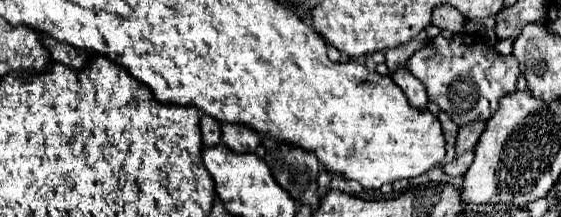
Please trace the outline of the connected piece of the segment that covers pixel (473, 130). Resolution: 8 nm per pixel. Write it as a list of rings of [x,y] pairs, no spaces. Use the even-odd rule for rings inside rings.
[[[475,121],[475,123],[467,123],[465,127],[461,127],[457,131],[457,141],[455,141],[455,153],[463,155],[467,151],[471,151],[475,147],[475,143],[479,141],[481,133],[483,133],[485,123],[483,121]]]

